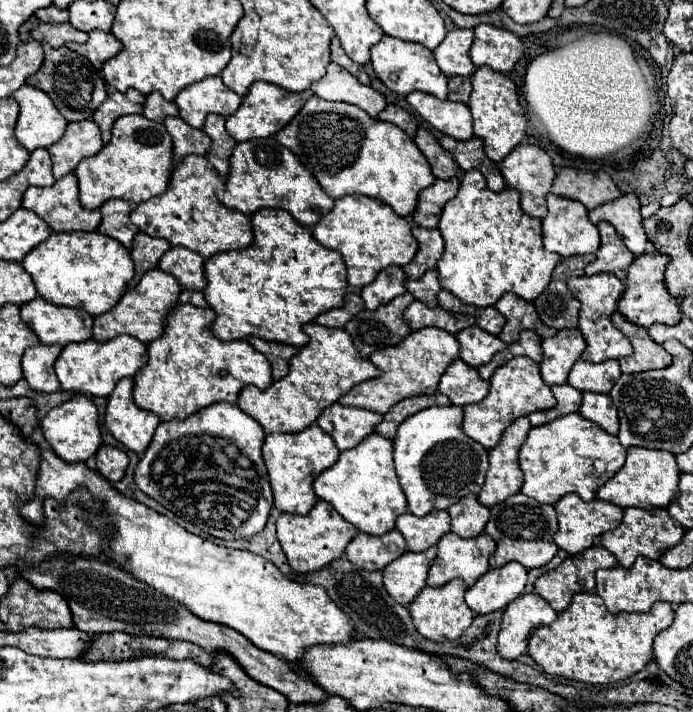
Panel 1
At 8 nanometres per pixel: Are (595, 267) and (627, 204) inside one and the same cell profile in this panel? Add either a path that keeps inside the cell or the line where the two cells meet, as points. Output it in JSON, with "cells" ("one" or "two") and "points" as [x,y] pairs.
{"cells":"two","points":[[596,225],[602,221],[611,224],[619,238],[623,241],[623,244],[636,257]]}

